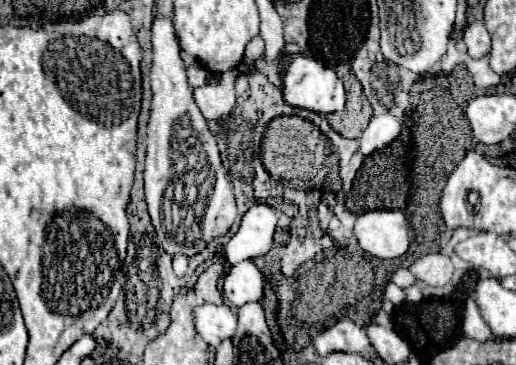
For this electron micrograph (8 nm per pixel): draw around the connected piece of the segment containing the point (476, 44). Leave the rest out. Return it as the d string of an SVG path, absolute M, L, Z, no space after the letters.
M471 19L471 21L469 21L463 41L465 41L465 45L467 45L467 53L469 53L473 59L487 57L489 51L491 51L489 31L487 31L485 25L483 25L481 21L477 21L477 19Z

